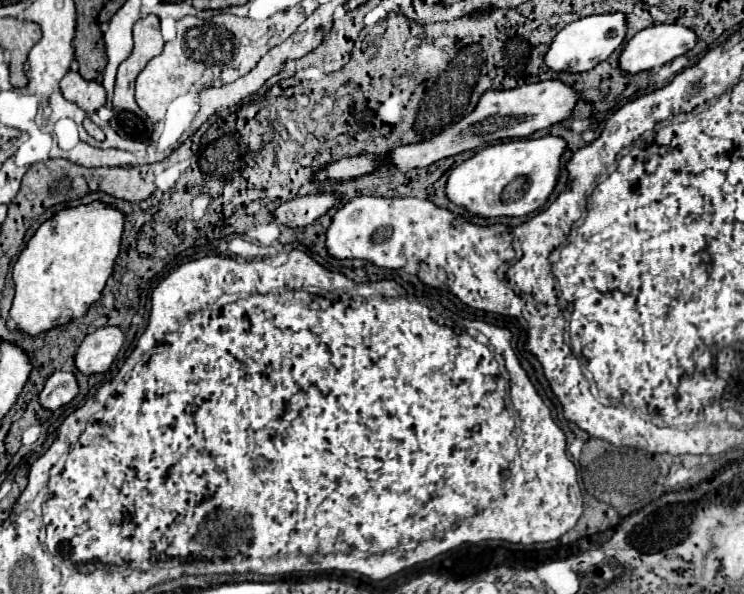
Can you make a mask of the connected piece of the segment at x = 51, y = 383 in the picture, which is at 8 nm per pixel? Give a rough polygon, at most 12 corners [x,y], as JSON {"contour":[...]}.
{"contour":[[57,370],[47,378],[39,402],[47,410],[79,394],[75,374]]}

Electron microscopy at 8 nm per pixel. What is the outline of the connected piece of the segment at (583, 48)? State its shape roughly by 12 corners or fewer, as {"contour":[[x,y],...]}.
{"contour":[[627,16],[579,18],[553,38],[553,72],[591,70],[625,42]]}

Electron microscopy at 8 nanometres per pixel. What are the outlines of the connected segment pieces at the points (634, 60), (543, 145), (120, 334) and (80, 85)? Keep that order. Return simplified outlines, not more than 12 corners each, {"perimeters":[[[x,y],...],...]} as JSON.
{"perimeters":[[[683,24],[637,32],[619,64],[629,74],[687,54],[699,36]],[[509,140],[451,170],[475,216],[531,214],[553,194],[567,140]],[[119,326],[87,334],[75,364],[83,374],[109,370],[125,342]],[[67,72],[61,94],[85,112],[105,104],[105,88]]]}

